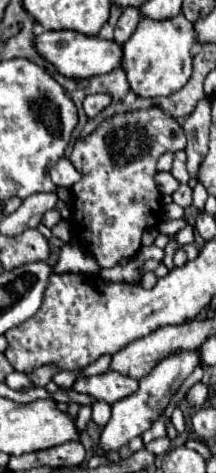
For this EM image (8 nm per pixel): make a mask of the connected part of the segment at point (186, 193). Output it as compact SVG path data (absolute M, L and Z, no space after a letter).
M180 184L172 194L172 199L182 208L186 208L192 204L192 189L187 184Z

